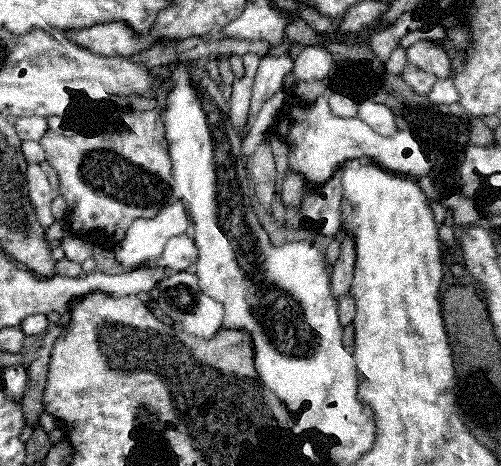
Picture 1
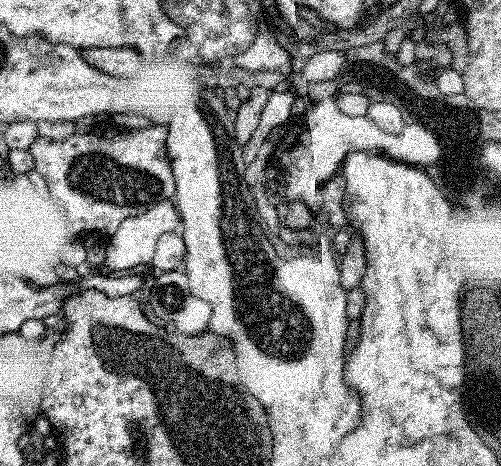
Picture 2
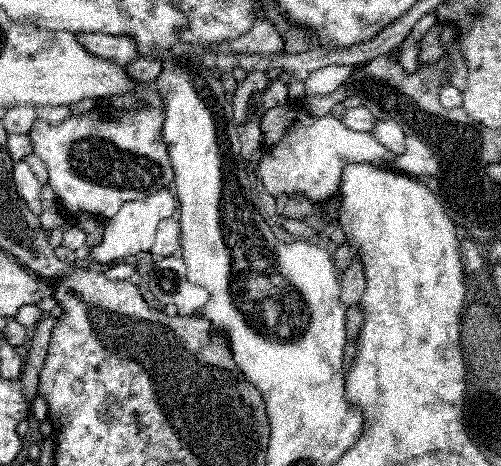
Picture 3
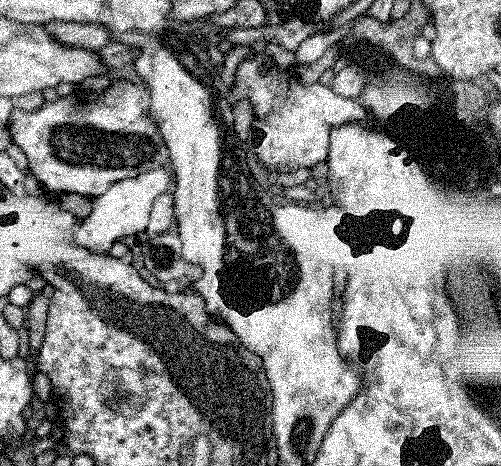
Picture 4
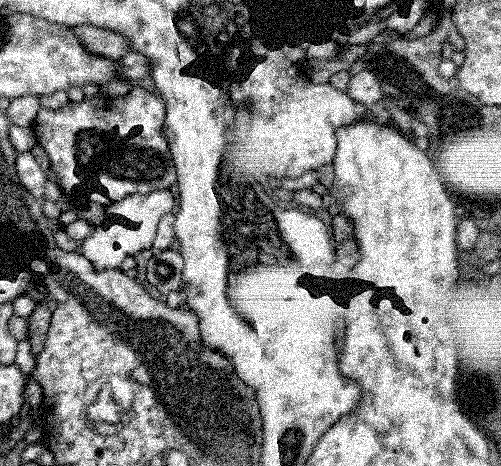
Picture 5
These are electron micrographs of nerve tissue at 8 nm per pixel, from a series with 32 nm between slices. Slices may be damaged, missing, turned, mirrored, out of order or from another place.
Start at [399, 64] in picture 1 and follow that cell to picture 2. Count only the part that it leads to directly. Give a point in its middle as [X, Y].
[406, 56]

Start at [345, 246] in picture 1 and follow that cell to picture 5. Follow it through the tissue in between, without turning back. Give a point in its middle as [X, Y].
[348, 255]

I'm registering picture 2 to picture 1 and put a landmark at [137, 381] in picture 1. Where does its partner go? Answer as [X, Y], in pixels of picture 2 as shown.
[128, 387]

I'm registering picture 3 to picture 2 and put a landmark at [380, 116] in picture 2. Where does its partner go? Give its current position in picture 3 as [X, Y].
[381, 131]

